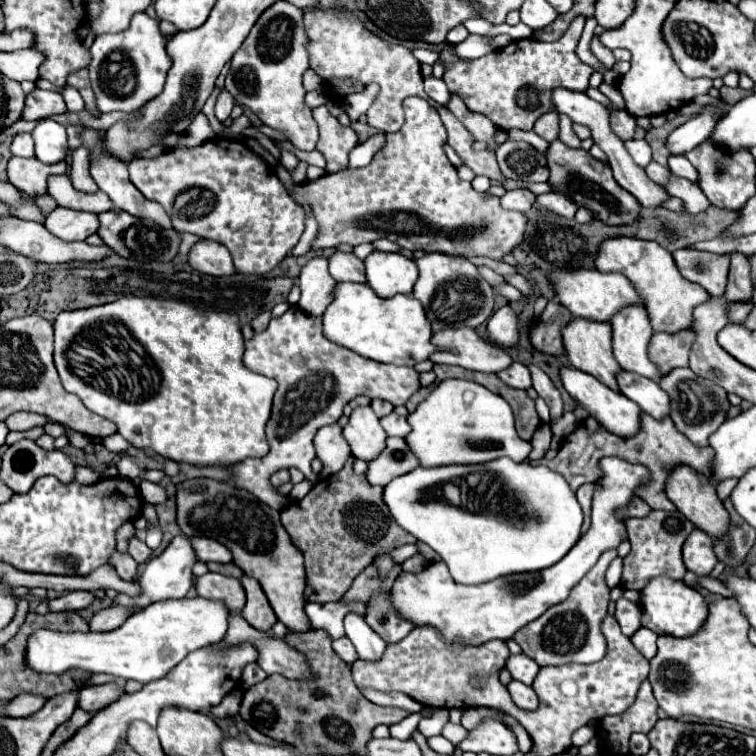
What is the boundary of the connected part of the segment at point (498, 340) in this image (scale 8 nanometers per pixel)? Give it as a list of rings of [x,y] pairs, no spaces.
[[[501,306],[487,322],[487,340],[503,348],[519,344],[519,316],[511,306]]]

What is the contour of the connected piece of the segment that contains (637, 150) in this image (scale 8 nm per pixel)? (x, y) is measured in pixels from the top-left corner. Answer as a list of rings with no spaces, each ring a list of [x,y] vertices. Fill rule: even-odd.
[[[627,140],[625,148],[637,166],[645,168],[651,162],[651,148],[645,140]]]

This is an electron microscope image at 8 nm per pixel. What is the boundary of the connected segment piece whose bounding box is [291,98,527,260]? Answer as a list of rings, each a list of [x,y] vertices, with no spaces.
[[[407,98],[403,108],[403,128],[395,134],[385,134],[385,146],[373,156],[369,166],[345,168],[307,184],[295,184],[293,200],[301,206],[311,206],[319,222],[313,248],[331,248],[335,246],[335,238],[337,244],[357,246],[387,236],[391,242],[401,242],[401,248],[409,252],[421,250],[503,260],[503,256],[511,254],[523,242],[527,216],[503,210],[499,196],[477,192],[471,182],[457,176],[455,166],[443,152],[445,126],[427,100]]]

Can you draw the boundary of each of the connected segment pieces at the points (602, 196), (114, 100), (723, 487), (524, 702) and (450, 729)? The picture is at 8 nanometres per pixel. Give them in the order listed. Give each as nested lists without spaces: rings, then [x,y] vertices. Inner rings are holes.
[[[553,140],[549,144],[545,158],[547,158],[547,168],[551,170],[551,178],[549,178],[551,190],[565,194],[577,206],[591,210],[595,220],[601,220],[611,226],[623,226],[623,224],[627,226],[627,224],[639,220],[643,206],[639,206],[639,202],[635,202],[635,198],[631,198],[631,194],[627,194],[627,190],[623,190],[615,182],[609,164],[605,164],[603,160],[593,158],[583,148],[563,146],[563,142],[559,142],[559,140]]]
[[[139,12],[131,18],[131,26],[119,34],[101,34],[91,46],[89,78],[101,112],[133,112],[153,100],[165,84],[171,60],[165,52],[165,42],[159,32],[159,22]]]
[[[725,478],[725,480],[717,482],[717,494],[719,494],[719,498],[725,500],[731,494],[731,490],[735,488],[735,484],[737,484],[737,478]]]
[[[511,680],[511,682],[507,684],[507,690],[509,690],[513,702],[515,702],[519,708],[525,708],[525,710],[535,710],[535,708],[537,708],[535,702],[539,702],[539,700],[537,700],[537,694],[535,694],[535,690],[533,690],[531,686],[523,686],[523,682]]]
[[[449,722],[449,724],[443,728],[441,736],[445,736],[447,740],[451,740],[451,742],[457,746],[459,742],[463,742],[463,740],[469,736],[469,730],[463,728],[461,724],[451,724],[451,722]]]

